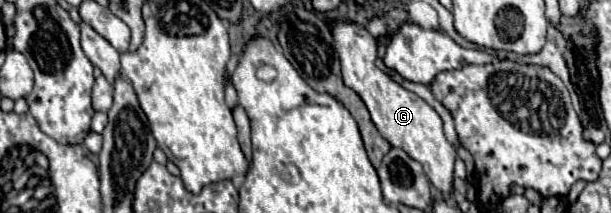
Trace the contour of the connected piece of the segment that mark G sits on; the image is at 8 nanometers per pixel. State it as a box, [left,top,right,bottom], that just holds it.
[333,22,455,192]

